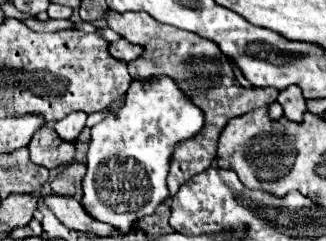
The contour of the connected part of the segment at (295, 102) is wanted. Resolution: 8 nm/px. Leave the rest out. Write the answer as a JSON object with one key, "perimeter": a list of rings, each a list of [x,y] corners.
{"perimeter":[[[288,86],[286,90],[282,90],[278,94],[278,102],[282,104],[284,108],[284,116],[292,122],[298,122],[304,118],[304,112],[306,112],[306,100],[300,92],[298,86]]]}

